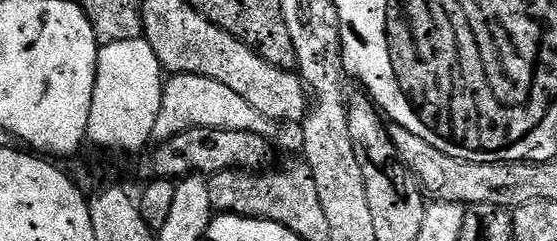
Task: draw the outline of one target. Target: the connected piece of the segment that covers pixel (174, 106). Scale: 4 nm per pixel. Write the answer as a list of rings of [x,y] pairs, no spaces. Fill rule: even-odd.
[[[175,73],[163,83],[160,108],[150,137],[155,143],[162,143],[190,128],[244,130],[265,135],[268,122],[259,112],[248,106],[248,102],[240,94],[223,83],[200,75]]]

